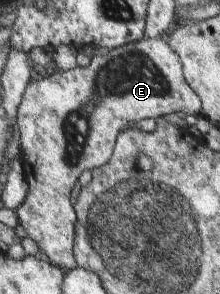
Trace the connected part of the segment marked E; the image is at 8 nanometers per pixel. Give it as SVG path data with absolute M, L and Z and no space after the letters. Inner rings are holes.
M166 37L142 38L91 60L88 67L76 66L67 71L52 70L38 81L28 84L17 121L21 132L22 160L29 183L29 192L24 203L17 209L19 225L34 240L50 262L62 267L64 272L78 266L75 257L75 233L78 223L77 211L70 201L72 187L76 187L84 171L106 165L114 155L119 133L129 125L148 118L160 118L168 113L200 115L202 101L196 91L184 79L180 55L170 47Z

